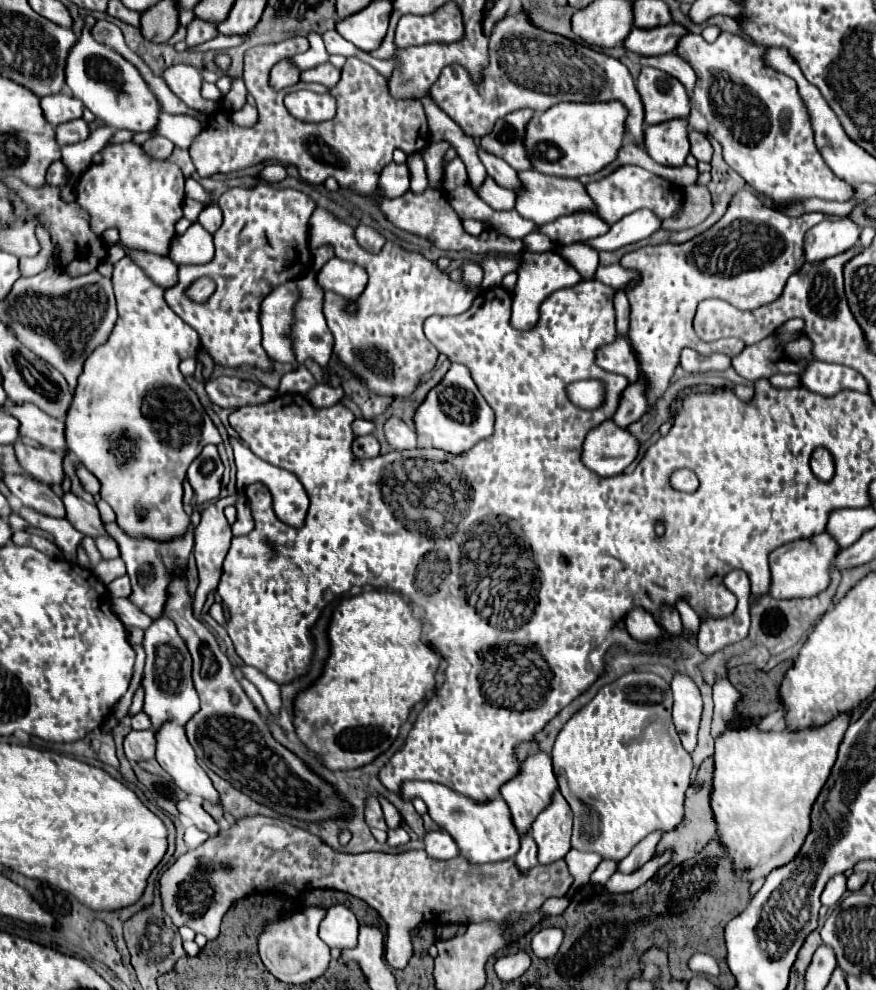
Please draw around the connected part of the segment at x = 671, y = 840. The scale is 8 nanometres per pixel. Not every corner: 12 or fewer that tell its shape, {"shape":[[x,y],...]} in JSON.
{"shape":[[714,759],[698,769],[686,791],[684,819],[664,833],[658,853],[674,851],[668,869],[692,859],[714,835],[710,809]]}

